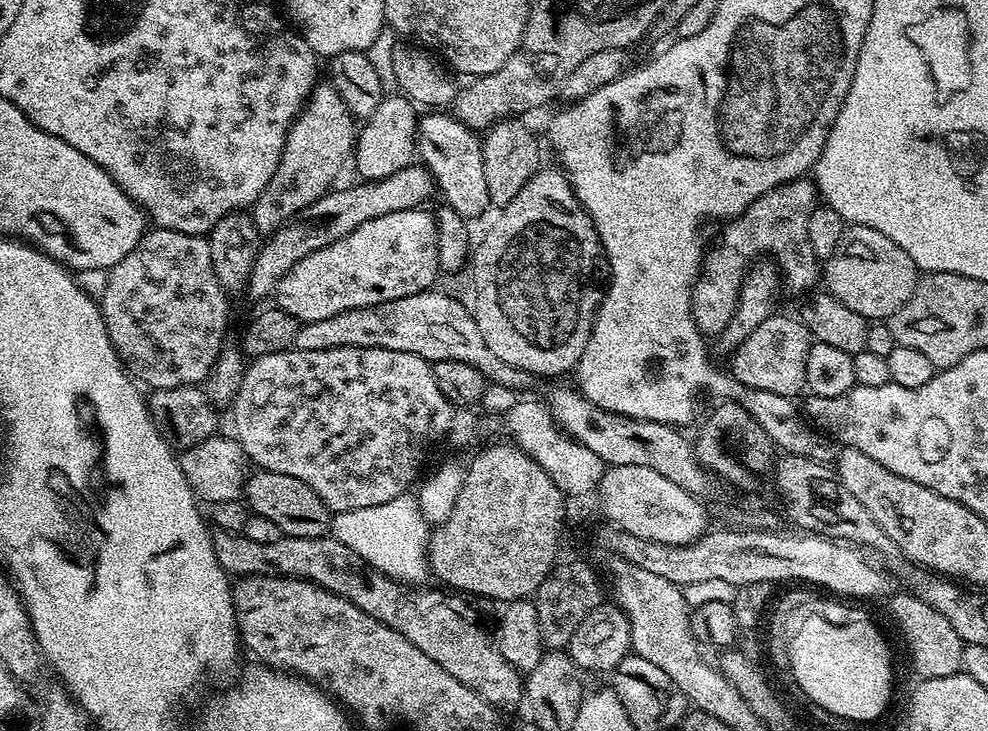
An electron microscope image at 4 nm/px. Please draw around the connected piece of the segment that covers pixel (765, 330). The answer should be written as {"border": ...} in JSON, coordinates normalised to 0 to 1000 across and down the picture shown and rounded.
{"border":[[[778,430],[770,445],[741,483],[739,514],[747,525],[801,544],[815,535],[816,484],[820,475],[818,447],[805,431]]]}

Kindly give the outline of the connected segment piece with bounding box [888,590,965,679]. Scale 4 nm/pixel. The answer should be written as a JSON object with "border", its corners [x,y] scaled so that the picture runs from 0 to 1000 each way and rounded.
{"border":[[[915,807],[912,815],[904,814],[899,832],[905,847],[911,852],[911,865],[919,880],[919,892],[923,896],[923,914],[931,927],[951,929],[954,925],[964,925],[974,914],[974,895],[976,893],[976,874],[941,829],[936,821],[931,821],[922,808]]]}

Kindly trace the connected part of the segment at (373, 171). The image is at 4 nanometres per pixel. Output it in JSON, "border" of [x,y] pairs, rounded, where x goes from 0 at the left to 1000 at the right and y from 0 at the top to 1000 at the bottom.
{"border":[[[408,129],[390,130],[380,144],[372,171],[363,179],[361,198],[358,204],[359,218],[364,218],[364,230],[368,234],[367,245],[386,246],[403,238],[412,224],[418,223],[423,213],[423,157],[416,137]]]}

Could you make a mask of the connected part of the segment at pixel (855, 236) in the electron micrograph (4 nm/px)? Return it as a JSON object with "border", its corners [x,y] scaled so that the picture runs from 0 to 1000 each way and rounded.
{"border":[[[871,306],[855,311],[850,335],[832,361],[832,389],[838,393],[837,404],[880,440],[895,440],[905,431],[927,398],[927,378],[926,358],[908,334],[901,331],[897,320]]]}

